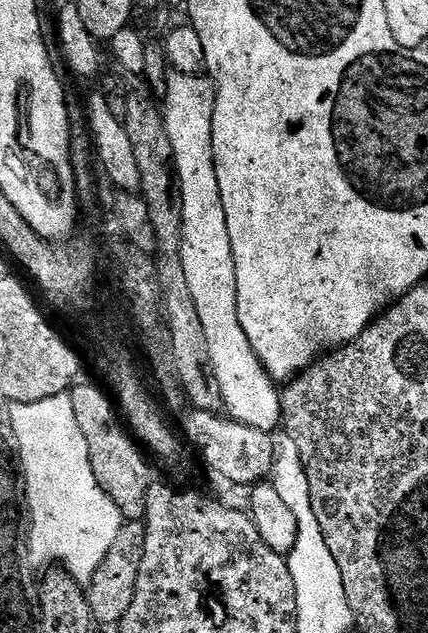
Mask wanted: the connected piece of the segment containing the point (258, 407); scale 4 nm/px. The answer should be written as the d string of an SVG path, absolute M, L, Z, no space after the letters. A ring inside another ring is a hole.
M174 71L167 79L167 93L164 98L164 114L166 117L165 142L169 143L174 154L174 164L178 170L178 188L182 194L182 260L184 261L184 277L188 277L188 289L192 292L192 301L196 301L196 313L200 313L200 325L204 325L204 337L208 337L208 357L214 370L216 381L220 385L222 394L222 405L225 414L238 423L248 425L252 429L260 429L267 433L274 433L279 430L282 422L282 396L275 380L270 378L270 374L262 368L261 361L256 357L248 337L244 337L244 329L240 329L240 317L236 309L236 265L232 257L232 241L228 241L228 221L224 221L224 201L220 201L220 184L216 182L216 165L214 164L214 154L212 153L212 113L214 112L214 84L209 78L202 75L185 75L179 71Z

